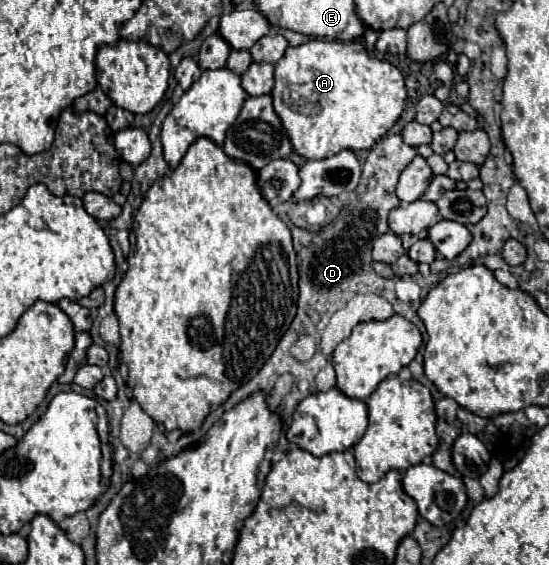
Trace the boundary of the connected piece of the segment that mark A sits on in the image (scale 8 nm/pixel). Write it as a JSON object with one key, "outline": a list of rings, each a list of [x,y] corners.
{"outline":[[[315,38],[307,44],[285,50],[283,58],[275,64],[275,88],[271,98],[277,116],[285,124],[285,132],[293,144],[293,150],[305,160],[321,160],[335,156],[341,150],[357,152],[373,148],[373,144],[381,140],[381,136],[385,136],[401,116],[407,92],[401,72],[389,62],[367,56],[365,44],[361,40],[341,42]]]}

